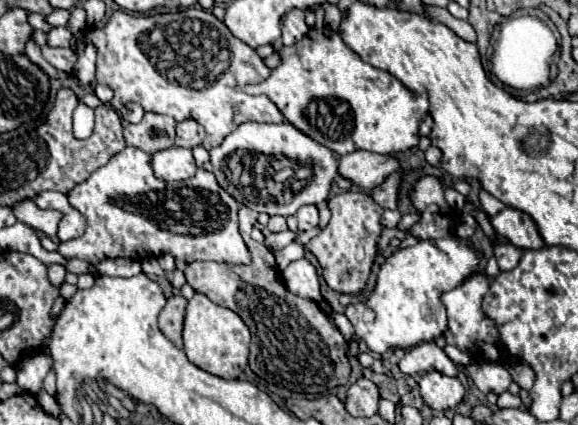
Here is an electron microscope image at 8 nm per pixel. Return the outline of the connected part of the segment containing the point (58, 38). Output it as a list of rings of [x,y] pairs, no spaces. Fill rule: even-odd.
[[[53,27],[47,35],[47,45],[49,47],[69,47],[71,33],[65,27]]]

